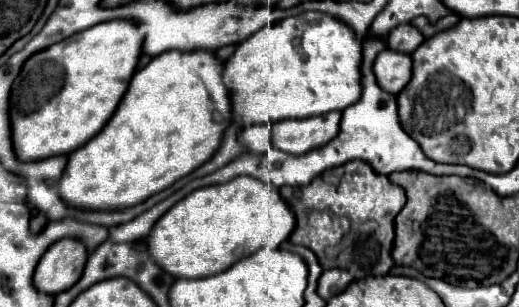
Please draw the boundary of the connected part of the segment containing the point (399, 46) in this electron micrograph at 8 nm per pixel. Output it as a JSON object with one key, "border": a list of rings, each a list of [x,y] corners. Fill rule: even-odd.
{"border":[[[400,24],[394,30],[390,30],[388,48],[412,54],[422,42],[424,42],[424,36],[422,36],[422,32],[416,26],[412,26],[412,24]]]}

